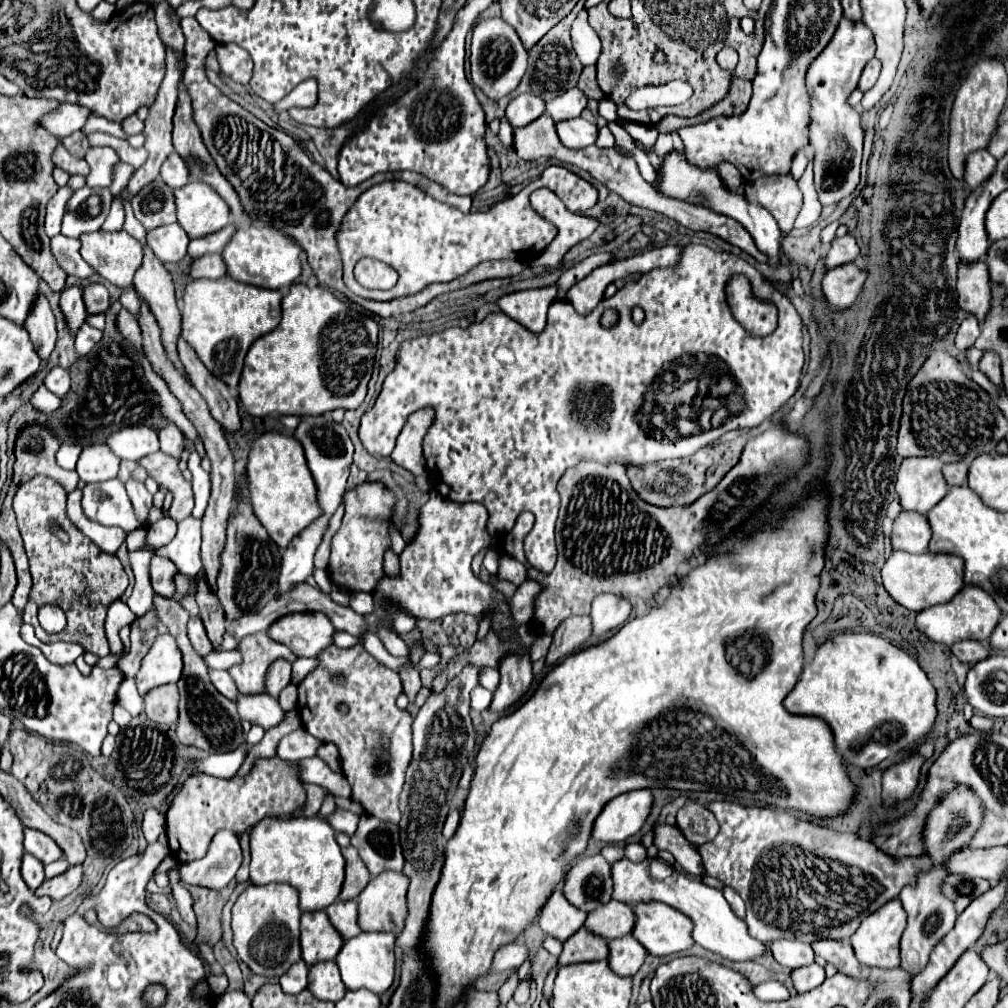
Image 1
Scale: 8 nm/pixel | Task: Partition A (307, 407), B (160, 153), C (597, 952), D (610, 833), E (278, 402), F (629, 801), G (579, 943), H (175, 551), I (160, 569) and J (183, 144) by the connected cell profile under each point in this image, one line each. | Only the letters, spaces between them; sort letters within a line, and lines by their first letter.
A E
B
C G
D F
H
I
J

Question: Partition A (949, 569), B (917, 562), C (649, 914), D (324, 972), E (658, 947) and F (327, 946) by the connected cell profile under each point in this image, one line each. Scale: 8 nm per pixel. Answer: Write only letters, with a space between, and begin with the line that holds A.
A B
C E
D
F

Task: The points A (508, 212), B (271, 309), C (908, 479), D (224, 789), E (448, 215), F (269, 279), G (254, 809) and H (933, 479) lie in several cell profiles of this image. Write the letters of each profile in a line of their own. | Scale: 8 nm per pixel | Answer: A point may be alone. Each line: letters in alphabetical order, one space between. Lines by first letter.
A E
B
C H
D G
F

